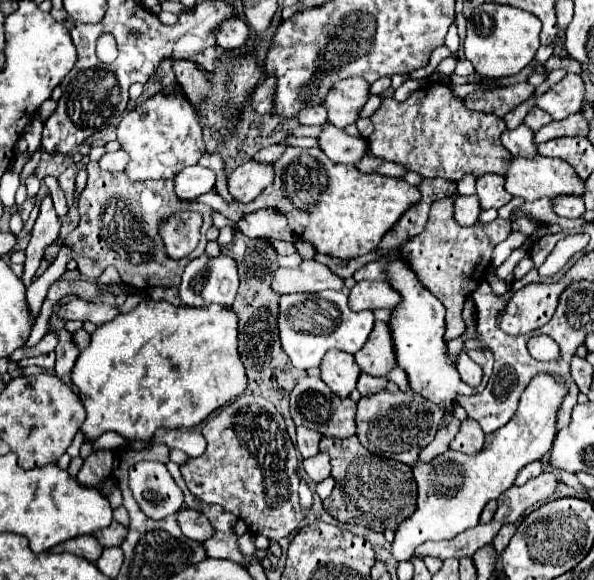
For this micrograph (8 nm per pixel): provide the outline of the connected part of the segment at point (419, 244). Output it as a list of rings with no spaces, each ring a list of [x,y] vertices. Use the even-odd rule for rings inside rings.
[[[443,198],[435,200],[431,204],[429,212],[429,222],[423,234],[411,238],[399,252],[393,252],[391,256],[383,256],[375,262],[369,262],[367,266],[359,268],[353,278],[359,280],[387,280],[387,270],[385,266],[395,258],[407,262],[407,266],[415,272],[415,276],[421,280],[421,284],[437,296],[443,306],[447,308],[447,318],[445,318],[445,342],[461,336],[465,332],[465,324],[461,320],[461,310],[465,298],[479,286],[483,280],[485,272],[489,270],[491,264],[491,250],[503,242],[511,234],[511,220],[497,218],[495,222],[489,224],[475,224],[475,226],[459,226],[455,220],[455,206],[453,198]]]

